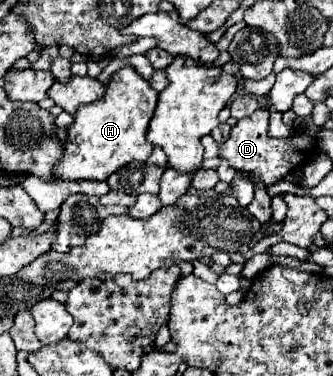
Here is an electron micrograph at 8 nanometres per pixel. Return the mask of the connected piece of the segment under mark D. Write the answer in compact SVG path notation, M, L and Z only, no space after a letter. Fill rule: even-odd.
M259 108L255 114L237 120L237 124L231 128L229 138L219 144L219 156L225 158L235 170L251 174L251 178L263 174L265 186L271 186L277 178L293 172L297 166L307 162L315 150L315 140L311 140L305 134L295 134L289 138L271 138L267 134L269 128L269 112L265 108Z

